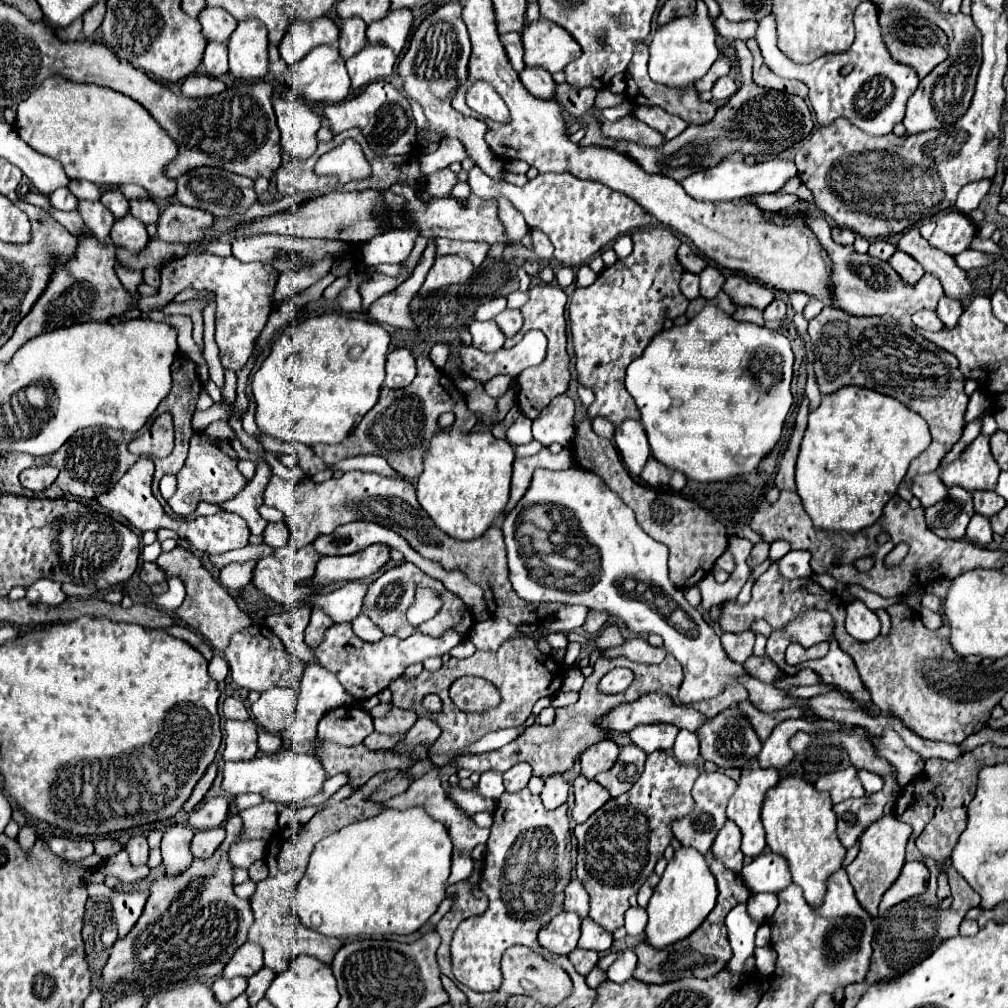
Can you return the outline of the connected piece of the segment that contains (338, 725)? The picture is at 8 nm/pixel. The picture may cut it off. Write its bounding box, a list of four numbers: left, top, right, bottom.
[319,707,373,747]

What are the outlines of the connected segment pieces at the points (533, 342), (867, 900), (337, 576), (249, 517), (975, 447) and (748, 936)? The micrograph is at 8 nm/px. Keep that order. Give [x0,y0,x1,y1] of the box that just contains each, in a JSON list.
[[447,331,547,383],[845,815,911,917],[311,545,391,585],[219,465,271,535],[941,435,1001,493],[725,905,759,971]]

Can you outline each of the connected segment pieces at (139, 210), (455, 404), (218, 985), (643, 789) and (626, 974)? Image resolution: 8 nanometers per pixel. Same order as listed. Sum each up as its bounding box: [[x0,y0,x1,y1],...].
[[129,199,159,225],[321,355,477,479],[211,977,247,1007],[575,751,699,931],[607,949,637,981]]

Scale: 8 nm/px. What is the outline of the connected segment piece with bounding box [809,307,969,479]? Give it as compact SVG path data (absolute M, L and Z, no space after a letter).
M825 307L815 319L809 321L809 335L811 335L811 343L813 343L813 355L815 355L813 369L815 369L815 377L817 377L821 393L827 395L845 385L859 385L859 387L873 389L881 395L889 395L889 397L901 401L903 405L907 405L909 409L913 409L915 413L919 413L929 423L931 445L919 457L915 457L911 461L907 477L911 479L913 475L919 475L919 473L937 471L941 459L961 439L961 433L965 427L963 413L965 413L969 397L963 391L965 377L959 371L959 363L957 363L955 355L929 343L923 335L917 333L913 323L907 319L853 317L853 315L847 315L845 311L833 309L833 307Z

